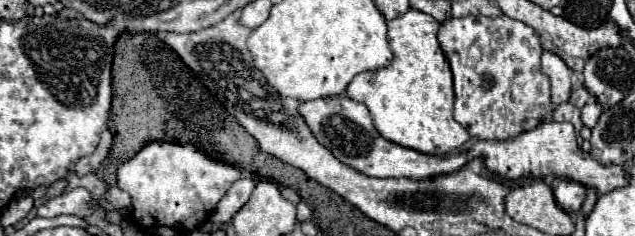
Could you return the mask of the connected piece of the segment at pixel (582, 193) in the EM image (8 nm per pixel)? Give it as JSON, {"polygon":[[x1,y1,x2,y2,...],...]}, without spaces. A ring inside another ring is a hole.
{"polygon":[[555,177,553,183,553,195,557,205,567,211,567,213,577,213,587,197,587,187,579,181,571,181,571,179,563,179,563,177]]}

